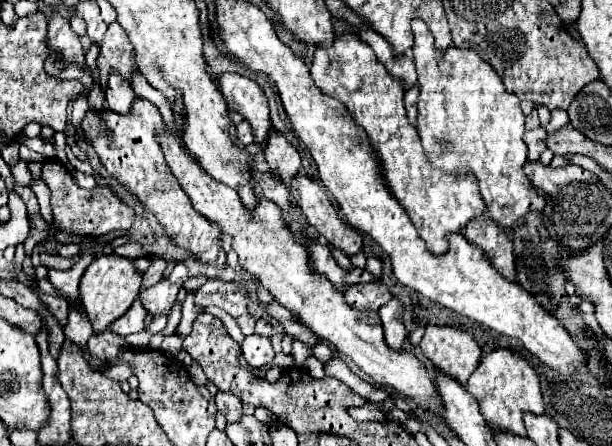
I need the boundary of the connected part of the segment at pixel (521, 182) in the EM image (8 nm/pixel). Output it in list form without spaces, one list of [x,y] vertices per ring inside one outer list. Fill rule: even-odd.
[[[421,18],[413,20],[415,44],[411,48],[413,62],[417,66],[417,84],[421,86],[419,96],[419,118],[417,130],[433,166],[455,172],[459,168],[469,168],[477,182],[487,206],[487,214],[511,232],[521,224],[529,210],[541,212],[545,206],[543,194],[531,190],[531,182],[523,174],[523,164],[527,162],[527,146],[523,142],[523,112],[519,98],[511,94],[495,68],[487,64],[477,52],[469,48],[449,46],[447,50],[435,50],[433,34]],[[441,142],[451,142],[449,150],[443,150]]]

